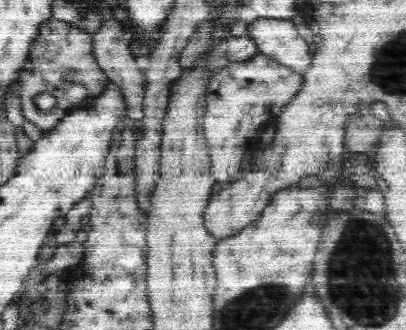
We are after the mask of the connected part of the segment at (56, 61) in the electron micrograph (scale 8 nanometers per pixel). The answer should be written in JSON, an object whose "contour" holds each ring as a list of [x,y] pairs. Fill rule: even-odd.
{"contour":[[[52,17],[45,22],[40,35],[41,41],[36,41],[37,47],[33,47],[31,56],[28,57],[28,63],[25,64],[25,71],[21,73],[17,93],[23,118],[39,127],[45,137],[45,135],[53,133],[53,129],[57,128],[60,121],[70,113],[95,108],[97,101],[105,95],[105,92],[109,92],[112,85],[107,75],[101,70],[99,62],[96,61],[91,34]]]}

